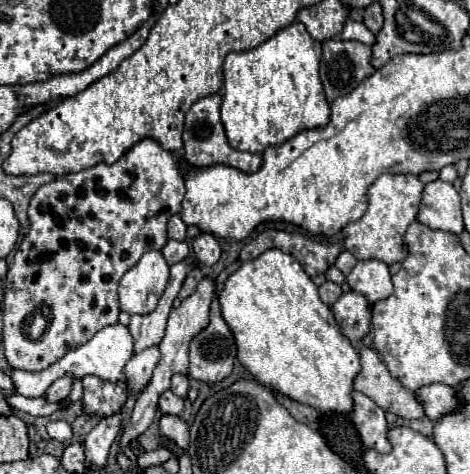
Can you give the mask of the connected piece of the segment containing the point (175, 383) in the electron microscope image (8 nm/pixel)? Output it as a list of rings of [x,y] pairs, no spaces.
[[[175,375],[171,379],[171,391],[181,397],[181,399],[187,399],[187,391],[189,391],[189,379],[187,375]]]

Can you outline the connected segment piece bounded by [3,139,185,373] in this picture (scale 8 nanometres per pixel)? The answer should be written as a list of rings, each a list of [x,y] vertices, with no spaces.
[[[153,139],[135,143],[113,165],[97,163],[95,167],[69,173],[37,189],[27,207],[31,231],[11,257],[9,271],[3,279],[3,347],[13,369],[43,371],[69,349],[89,341],[99,329],[117,323],[117,285],[121,275],[145,251],[161,249],[167,243],[167,221],[179,213],[183,193],[183,177],[173,155]]]

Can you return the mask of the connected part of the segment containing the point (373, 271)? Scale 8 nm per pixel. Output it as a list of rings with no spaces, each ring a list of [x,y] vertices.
[[[359,261],[347,275],[347,283],[355,293],[361,293],[369,303],[387,299],[393,293],[389,267],[383,261]]]

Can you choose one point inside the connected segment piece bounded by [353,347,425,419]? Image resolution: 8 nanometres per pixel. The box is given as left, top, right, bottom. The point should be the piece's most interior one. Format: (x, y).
(374, 379)

